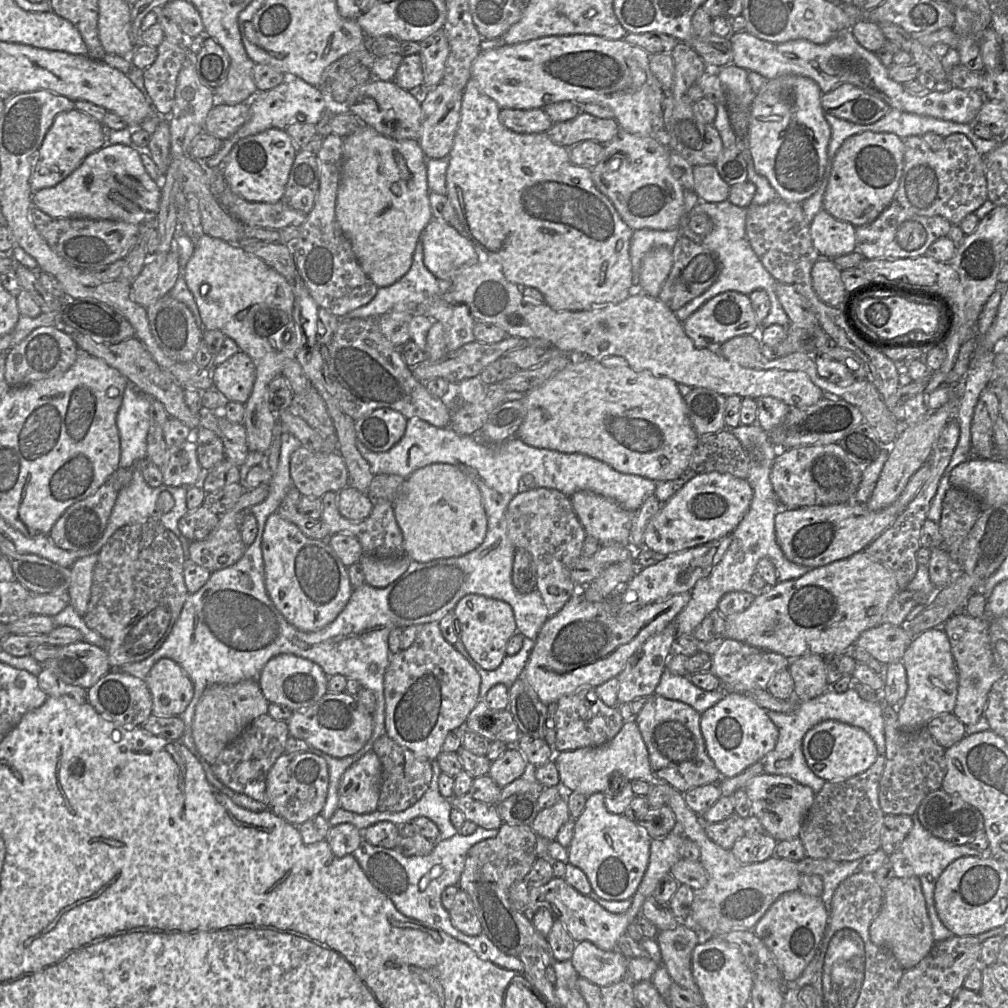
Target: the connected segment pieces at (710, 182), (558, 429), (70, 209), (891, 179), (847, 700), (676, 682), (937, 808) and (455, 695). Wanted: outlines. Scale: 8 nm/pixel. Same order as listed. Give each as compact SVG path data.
M715 165L693 166L693 191L701 201L719 203L729 199L730 186L720 177Z
M575 357L575 361L569 363L563 370L553 375L542 385L525 393L523 402L526 416L515 435L527 445L563 453L582 453L607 463L621 473L639 475L654 482L673 480L683 475L690 468L690 459L699 439L690 422L684 397L674 380L664 376L655 376L650 371L635 371L628 366L606 367L589 357Z
M106 143L101 149L86 157L82 164L62 182L54 187L34 192L31 197L32 205L53 218L89 218L132 224L154 220L161 199L160 182L152 180L147 173L140 158L140 151L134 146Z
M866 131L848 137L834 157L823 209L854 227L871 223L895 198L903 156L903 139L894 133Z
M830 686L822 695L808 701L798 702L796 710L792 713L779 713L772 710L766 712L778 728L779 734L775 748L762 760L764 772L770 775L788 776L796 782L810 787L816 794L826 781L816 776L808 766L803 754L803 739L810 729L821 722L835 720L862 728L873 739L878 754L885 755L886 741L882 703L881 701L870 702L862 699L852 687L843 693L837 693Z
M665 670L655 689L656 695L669 700L685 703L703 714L724 698L726 692L722 689L705 691L695 686L687 676L679 676Z
M942 789L930 792L919 805L916 816L922 826L933 836L955 845L967 845L984 832L981 812L959 796L950 795Z
M439 622L418 627L413 644L391 654L384 674L386 734L415 755L437 759L447 734L464 723L479 701L481 677L443 637Z

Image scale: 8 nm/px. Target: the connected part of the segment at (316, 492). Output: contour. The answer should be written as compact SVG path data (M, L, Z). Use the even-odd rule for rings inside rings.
M304 446L295 450L290 459L290 476L302 496L321 498L326 492L338 493L348 486L348 470L340 453L312 451Z

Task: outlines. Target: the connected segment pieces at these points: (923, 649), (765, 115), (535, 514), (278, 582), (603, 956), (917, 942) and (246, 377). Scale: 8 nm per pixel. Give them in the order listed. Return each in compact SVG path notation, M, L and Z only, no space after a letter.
M942 627L926 630L915 637L901 661L906 669L908 690L898 708L899 726L904 731L926 727L934 717L954 711L958 695L958 672L951 645Z
M788 74L769 79L751 107L748 146L755 170L764 176L778 198L800 203L820 187L827 165L831 127L822 107L822 91L812 79Z
M544 487L521 491L510 501L506 520L507 534L514 546L525 549L532 556L536 566L536 589L541 594L549 617L552 617L576 592L576 585L570 577L571 564L581 556L587 535L570 497L559 490Z
M274 512L265 523L261 547L266 591L288 623L311 632L326 627L339 615L354 588L347 567L326 540L307 537L295 524Z
M582 941L576 943L570 961L581 978L598 986L608 986L623 980L628 959L617 950L605 951Z
M893 877L890 880L883 890L883 904L870 925L869 933L871 941L890 950L904 970L914 967L928 955L935 940L918 877Z
M238 351L212 369L213 388L228 401L245 404L256 379L256 370L250 356Z

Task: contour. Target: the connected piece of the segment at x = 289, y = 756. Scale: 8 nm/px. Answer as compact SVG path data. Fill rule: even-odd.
M284 752L277 758L266 778L268 809L298 827L321 813L328 787L329 770L327 762L322 757L311 752Z

